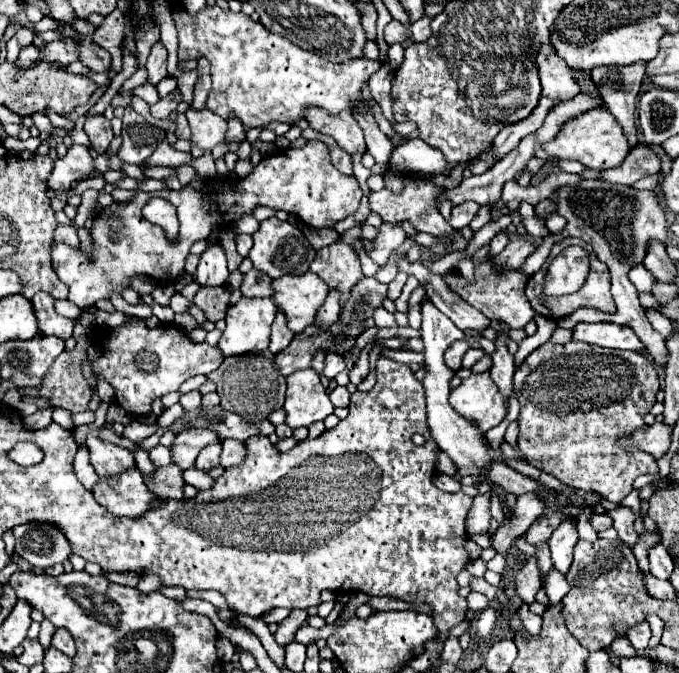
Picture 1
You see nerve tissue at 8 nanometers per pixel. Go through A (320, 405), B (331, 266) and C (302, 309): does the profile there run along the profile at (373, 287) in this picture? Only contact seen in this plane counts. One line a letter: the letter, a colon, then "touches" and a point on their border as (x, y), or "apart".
A: touches (297, 369)
B: touches (349, 291)
C: touches (304, 329)

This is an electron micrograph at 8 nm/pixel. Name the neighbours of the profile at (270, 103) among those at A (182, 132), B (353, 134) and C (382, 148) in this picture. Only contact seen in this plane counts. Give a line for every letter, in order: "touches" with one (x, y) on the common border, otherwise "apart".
A: apart
B: touches (326, 112)
C: touches (361, 112)

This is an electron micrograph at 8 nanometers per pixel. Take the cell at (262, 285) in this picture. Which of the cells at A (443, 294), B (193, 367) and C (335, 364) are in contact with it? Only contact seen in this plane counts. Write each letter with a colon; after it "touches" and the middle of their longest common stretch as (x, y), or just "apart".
A: apart
B: apart
C: apart

